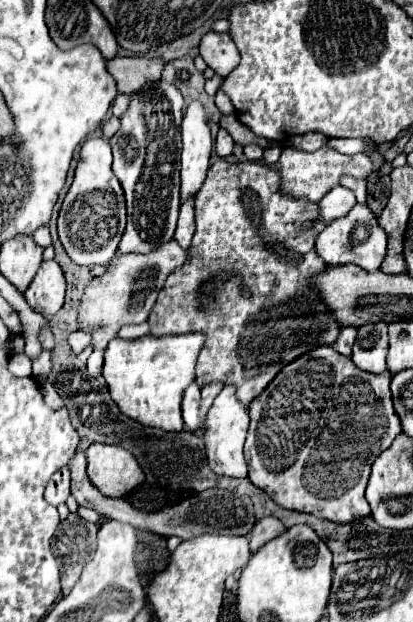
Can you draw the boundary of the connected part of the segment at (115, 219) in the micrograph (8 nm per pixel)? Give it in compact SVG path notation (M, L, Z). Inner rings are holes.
M89 138L81 146L73 184L59 212L59 240L67 256L81 266L109 264L125 230L125 196L111 170L111 144L105 138Z

